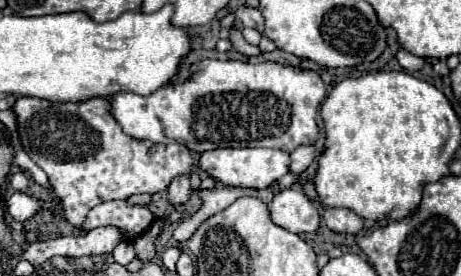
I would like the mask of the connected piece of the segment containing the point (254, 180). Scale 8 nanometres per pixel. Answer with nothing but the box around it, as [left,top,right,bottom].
[199,149,291,187]

